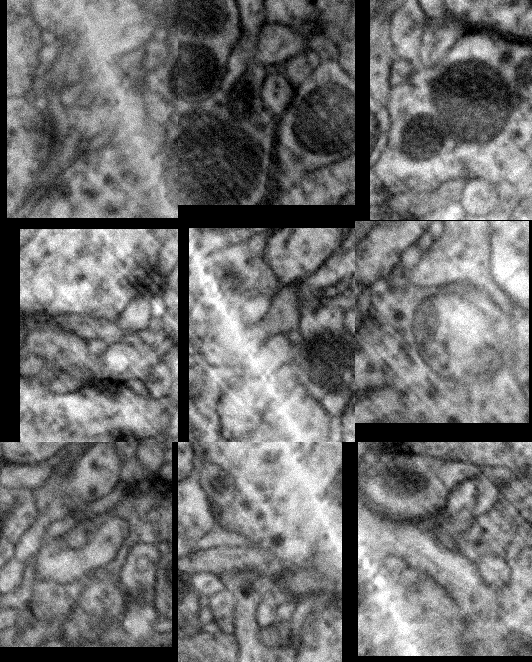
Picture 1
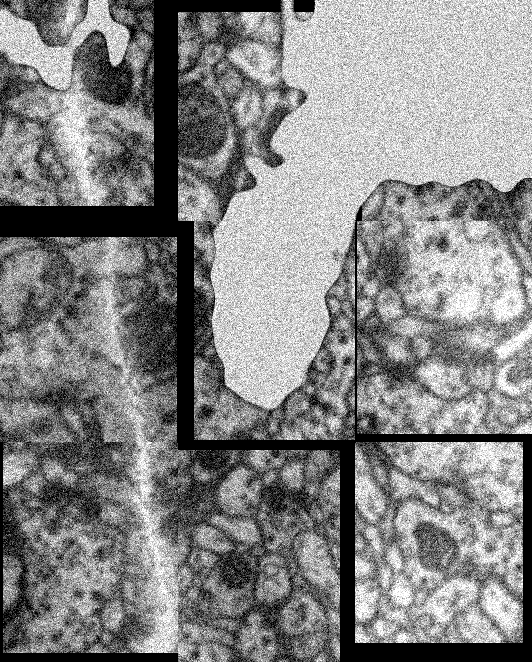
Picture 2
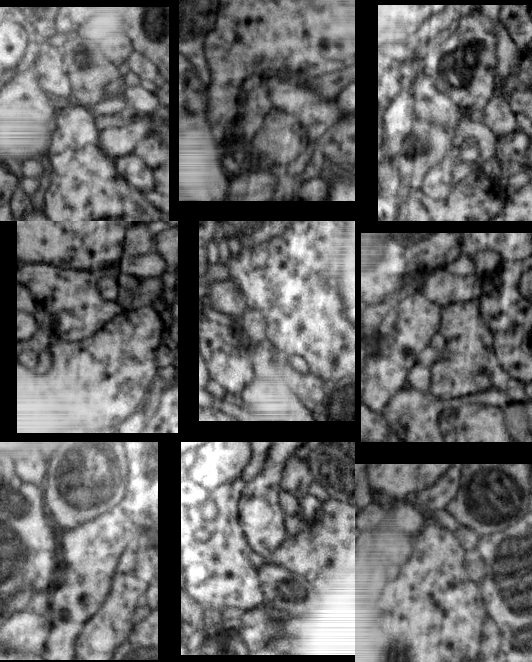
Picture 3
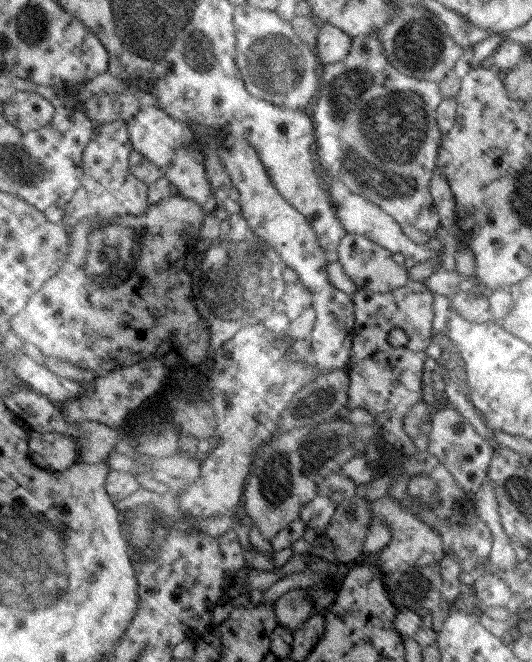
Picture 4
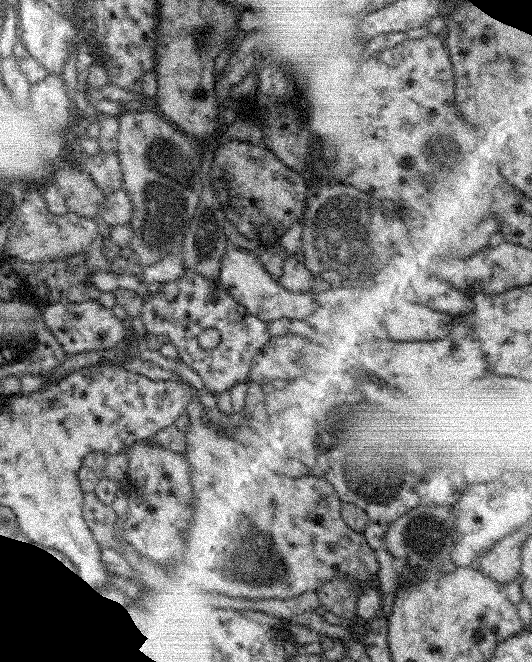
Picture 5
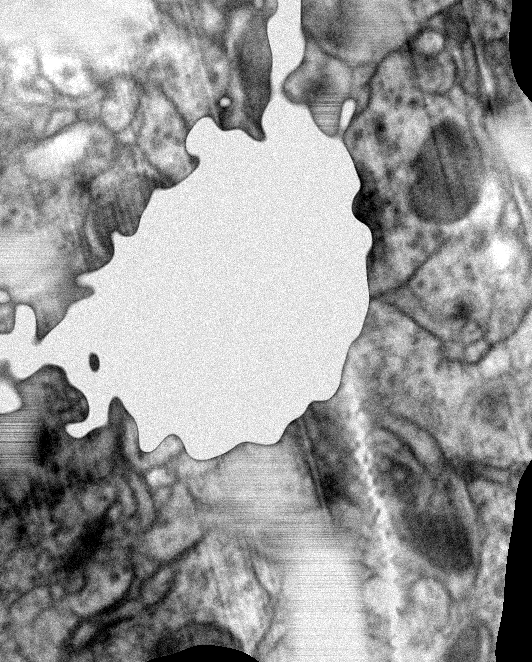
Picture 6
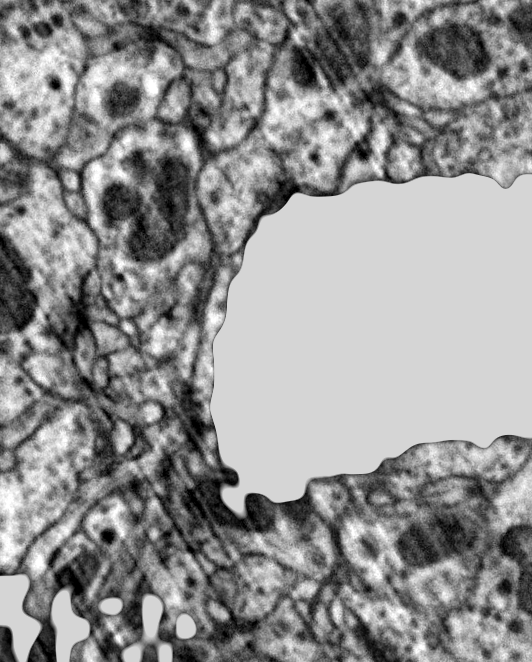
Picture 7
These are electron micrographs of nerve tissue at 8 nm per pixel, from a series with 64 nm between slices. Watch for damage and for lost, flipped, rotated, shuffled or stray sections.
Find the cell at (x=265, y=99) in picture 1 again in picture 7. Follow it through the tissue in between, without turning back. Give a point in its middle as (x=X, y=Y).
(x=178, y=99)

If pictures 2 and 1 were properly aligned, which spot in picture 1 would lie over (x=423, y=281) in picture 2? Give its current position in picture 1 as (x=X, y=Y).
(x=108, y=286)

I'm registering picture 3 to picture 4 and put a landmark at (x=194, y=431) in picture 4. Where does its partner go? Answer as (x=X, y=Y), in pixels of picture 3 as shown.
(x=233, y=147)

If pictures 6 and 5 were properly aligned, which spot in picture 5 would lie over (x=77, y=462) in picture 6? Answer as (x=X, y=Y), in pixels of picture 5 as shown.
(x=162, y=67)

